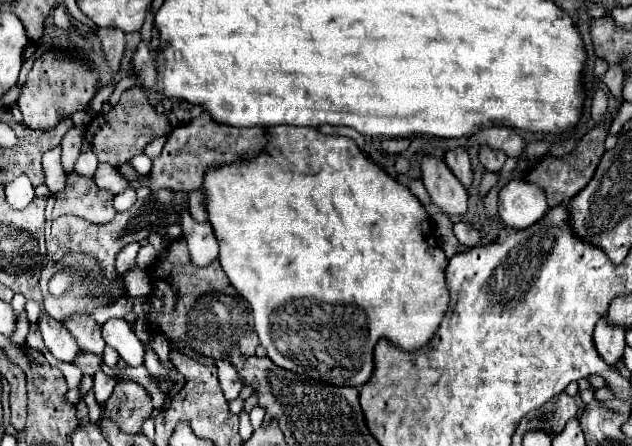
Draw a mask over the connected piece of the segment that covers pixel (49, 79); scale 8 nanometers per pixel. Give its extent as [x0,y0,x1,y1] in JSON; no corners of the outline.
[17,52,99,130]

